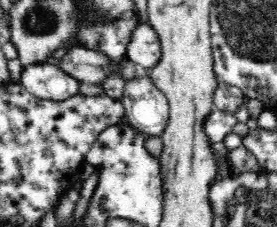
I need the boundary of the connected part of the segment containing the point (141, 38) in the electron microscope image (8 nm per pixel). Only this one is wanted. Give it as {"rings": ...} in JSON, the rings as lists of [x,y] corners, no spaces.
{"rings":[[[139,23],[131,33],[126,48],[127,56],[144,71],[152,69],[160,59],[162,48],[155,29],[147,23]]]}

